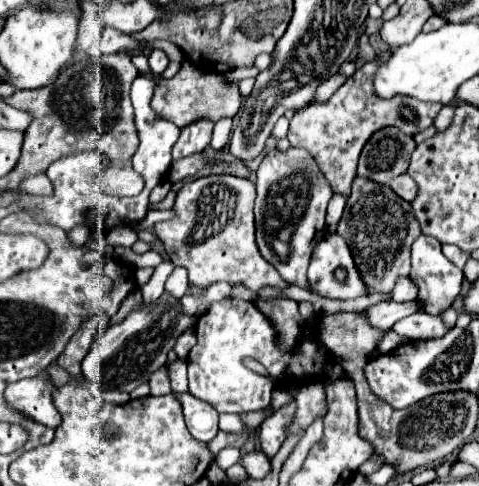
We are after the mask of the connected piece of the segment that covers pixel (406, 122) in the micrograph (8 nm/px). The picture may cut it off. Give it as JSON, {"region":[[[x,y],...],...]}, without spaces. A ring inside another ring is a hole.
{"region":[[[391,50],[377,54],[371,62],[365,62],[353,76],[349,76],[325,104],[311,104],[291,118],[287,134],[291,146],[305,148],[317,160],[333,192],[349,196],[351,182],[357,174],[357,158],[375,130],[397,126],[401,132],[415,136],[417,132],[429,128],[441,110],[441,104],[425,104],[421,100],[413,100],[411,96],[393,96],[393,100],[385,100],[373,92],[373,76],[377,74],[377,68],[389,60],[389,56]]]}

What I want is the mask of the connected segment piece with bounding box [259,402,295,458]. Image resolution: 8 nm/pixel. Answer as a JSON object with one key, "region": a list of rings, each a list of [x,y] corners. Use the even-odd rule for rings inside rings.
{"region":[[[287,404],[281,410],[277,410],[273,416],[269,416],[267,420],[261,422],[259,428],[259,438],[261,438],[261,446],[263,452],[273,458],[277,454],[277,450],[281,448],[283,440],[285,440],[285,426],[291,422],[295,412],[295,404]]]}

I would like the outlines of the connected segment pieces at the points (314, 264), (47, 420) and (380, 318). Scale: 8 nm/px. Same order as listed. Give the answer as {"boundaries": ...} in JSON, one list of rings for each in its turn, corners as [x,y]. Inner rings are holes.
{"boundaries":[[[[327,234],[317,244],[311,256],[307,276],[311,292],[315,292],[321,298],[347,300],[369,294],[369,288],[365,288],[365,282],[361,280],[361,272],[357,272],[357,266],[353,264],[353,254],[349,252],[349,246],[339,234]],[[337,266],[343,266],[349,272],[349,280],[345,286],[337,284],[333,278],[333,270]]],[[[47,374],[35,378],[19,380],[5,390],[5,398],[13,410],[25,412],[29,418],[57,428],[61,424],[61,414],[53,406],[53,384]]],[[[411,300],[411,302],[381,302],[381,304],[375,304],[371,308],[367,308],[367,316],[369,316],[369,322],[377,328],[391,328],[397,320],[413,314],[413,312],[419,312],[423,310],[423,304],[421,300]]]]}

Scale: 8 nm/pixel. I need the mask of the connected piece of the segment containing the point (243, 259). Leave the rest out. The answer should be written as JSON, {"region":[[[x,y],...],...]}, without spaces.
{"region":[[[205,176],[187,182],[175,198],[175,210],[177,218],[169,222],[157,222],[153,226],[153,232],[161,240],[167,258],[175,266],[183,266],[189,270],[189,284],[195,286],[211,286],[213,282],[229,282],[229,284],[245,284],[253,292],[261,290],[263,286],[287,286],[277,270],[257,252],[255,242],[255,224],[253,224],[253,200],[255,200],[255,186],[249,180],[235,178],[235,176]]]}

